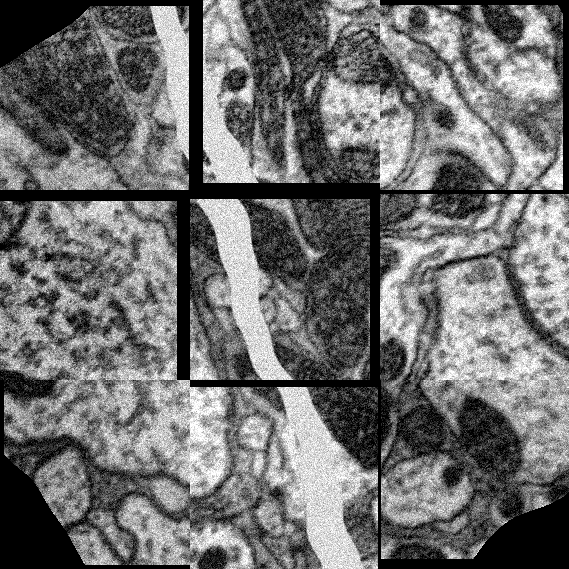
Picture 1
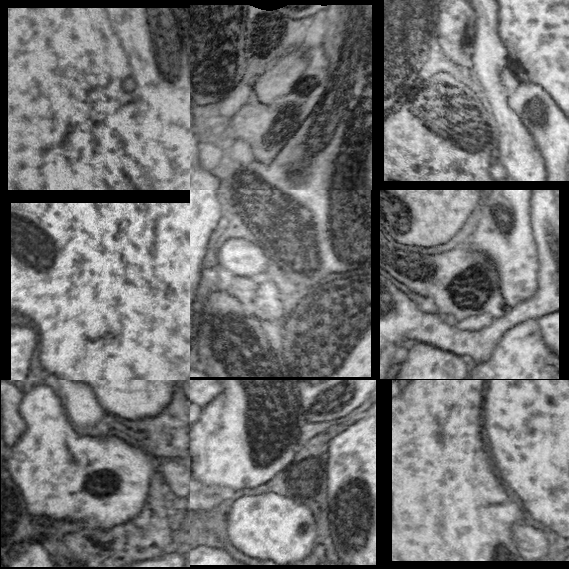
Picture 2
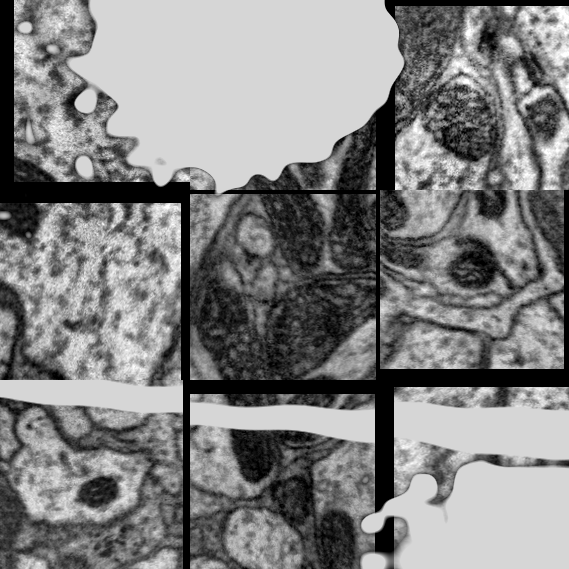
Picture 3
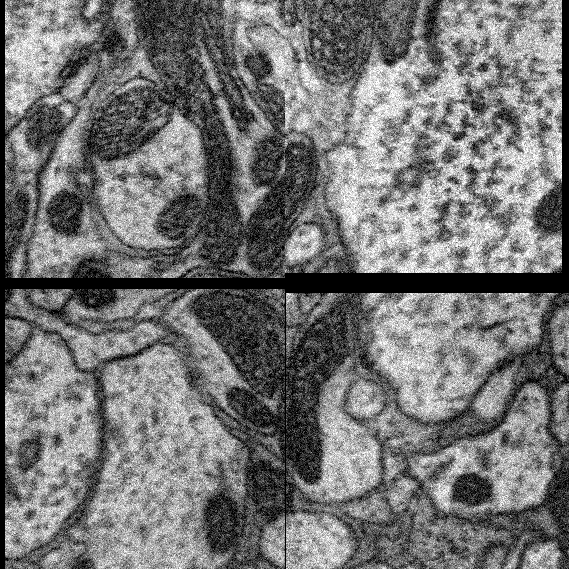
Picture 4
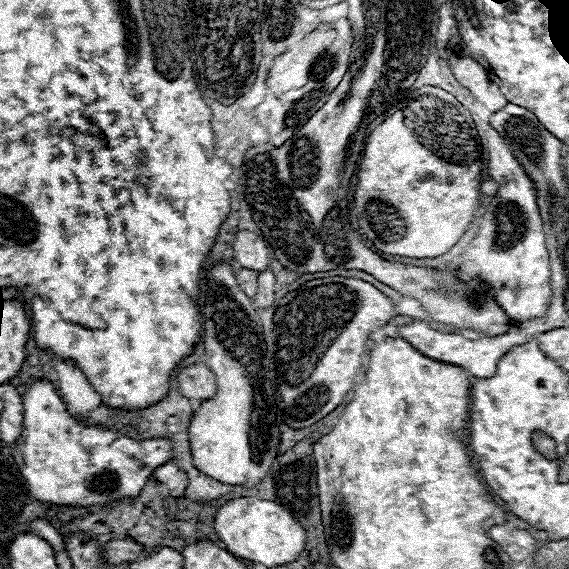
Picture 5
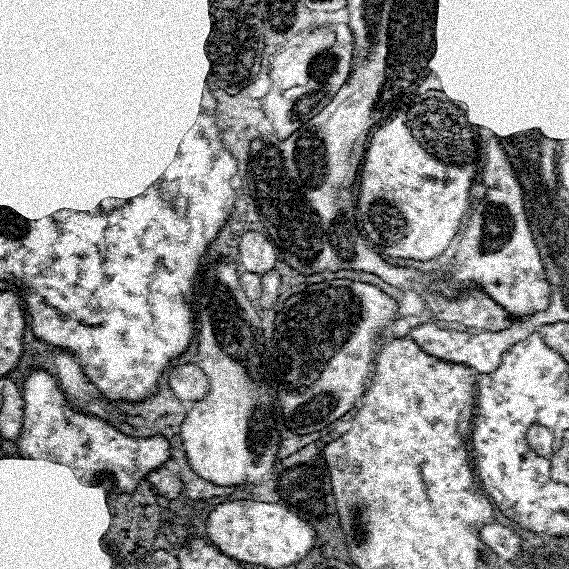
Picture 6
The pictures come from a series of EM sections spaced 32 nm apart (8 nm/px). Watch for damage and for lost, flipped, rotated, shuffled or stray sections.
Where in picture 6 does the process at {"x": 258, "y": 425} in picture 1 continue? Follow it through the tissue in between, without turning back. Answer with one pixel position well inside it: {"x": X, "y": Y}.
{"x": 189, "y": 383}

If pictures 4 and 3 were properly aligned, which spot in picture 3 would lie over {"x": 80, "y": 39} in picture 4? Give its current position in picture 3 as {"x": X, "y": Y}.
{"x": 518, "y": 29}

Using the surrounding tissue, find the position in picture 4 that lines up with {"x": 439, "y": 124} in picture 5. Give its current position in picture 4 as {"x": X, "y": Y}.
{"x": 132, "y": 117}

